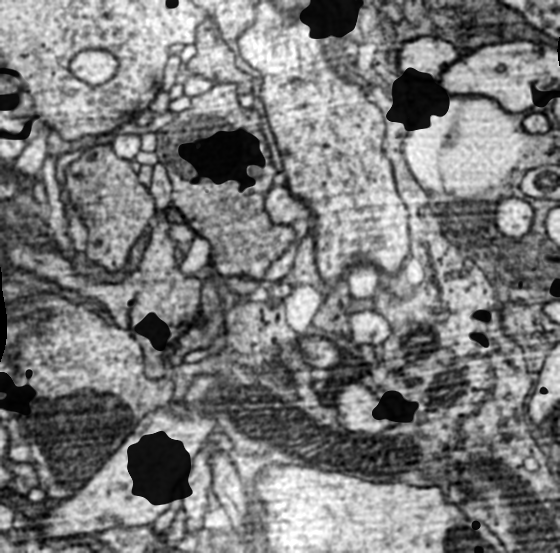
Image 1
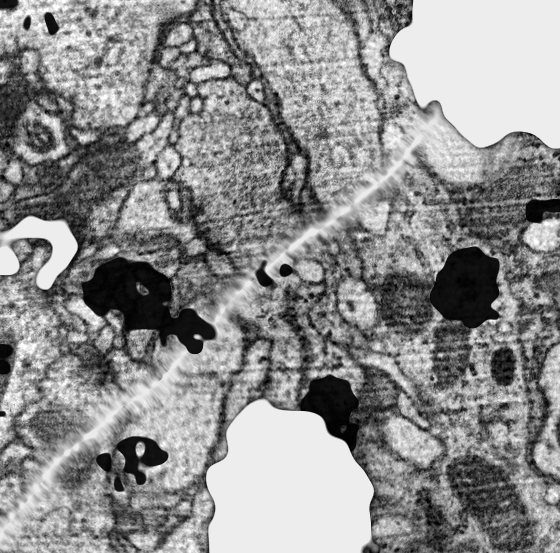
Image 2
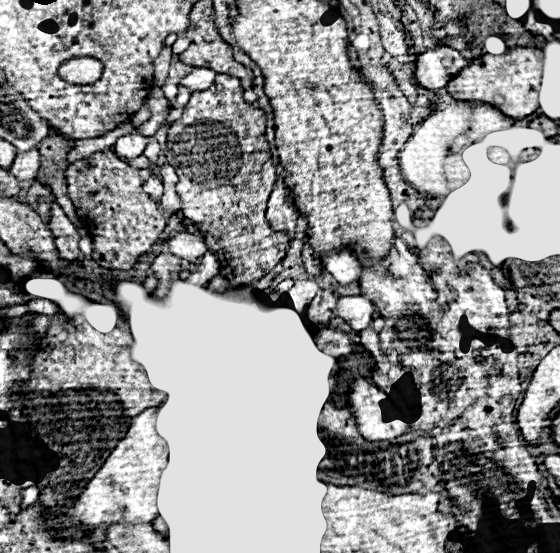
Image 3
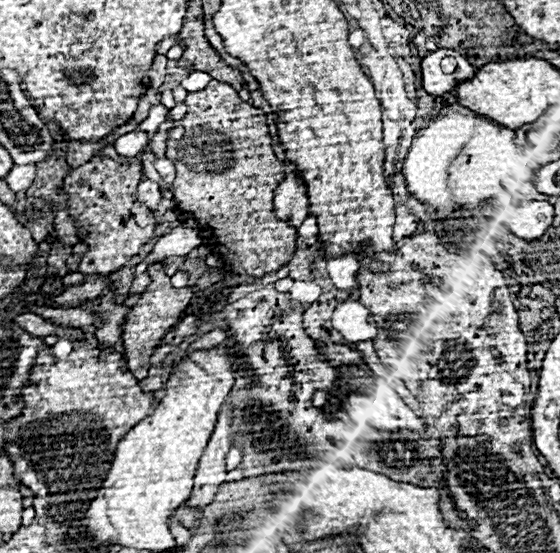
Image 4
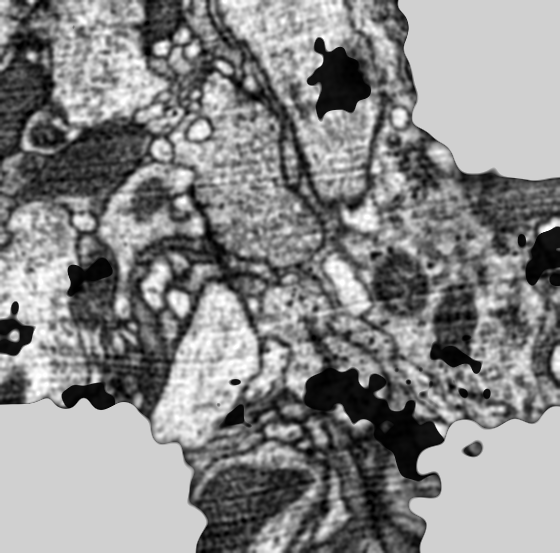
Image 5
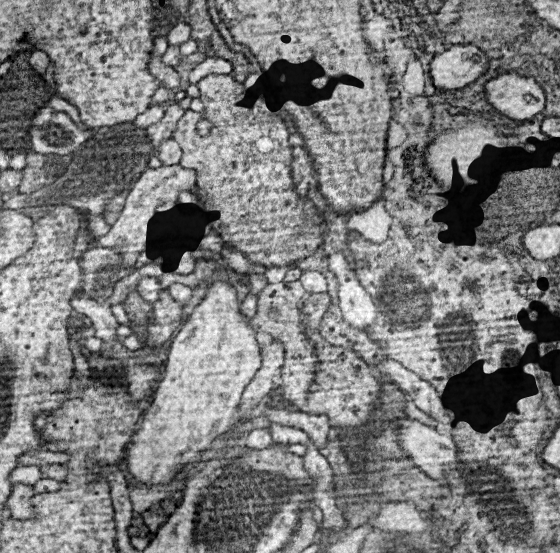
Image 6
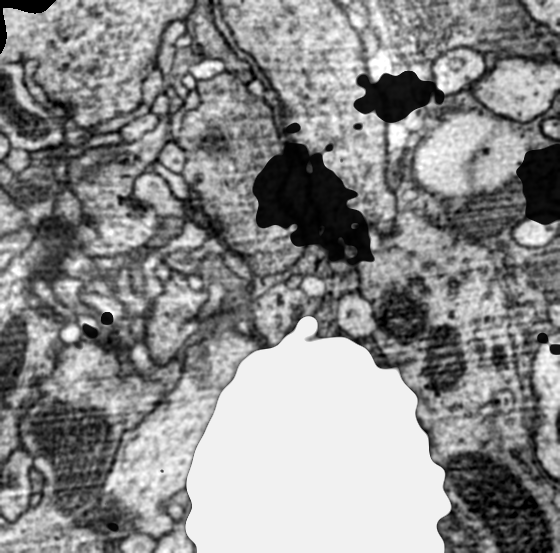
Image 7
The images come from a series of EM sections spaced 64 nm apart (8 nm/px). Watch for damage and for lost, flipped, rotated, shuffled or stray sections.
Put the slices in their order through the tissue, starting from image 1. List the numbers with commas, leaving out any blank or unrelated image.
1, 3, 4, 7, 2, 6, 5

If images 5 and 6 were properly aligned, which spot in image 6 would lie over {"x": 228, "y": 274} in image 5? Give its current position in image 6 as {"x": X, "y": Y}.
{"x": 231, "y": 268}

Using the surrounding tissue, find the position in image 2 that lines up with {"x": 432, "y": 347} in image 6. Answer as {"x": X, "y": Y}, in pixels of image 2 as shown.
{"x": 429, "y": 345}

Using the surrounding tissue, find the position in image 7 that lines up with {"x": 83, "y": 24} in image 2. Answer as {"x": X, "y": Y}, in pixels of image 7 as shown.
{"x": 88, "y": 29}

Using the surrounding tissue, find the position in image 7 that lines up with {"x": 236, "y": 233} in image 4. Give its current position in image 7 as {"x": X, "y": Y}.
{"x": 244, "y": 232}

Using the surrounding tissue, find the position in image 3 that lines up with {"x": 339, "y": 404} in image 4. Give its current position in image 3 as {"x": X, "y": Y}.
{"x": 351, "y": 399}

